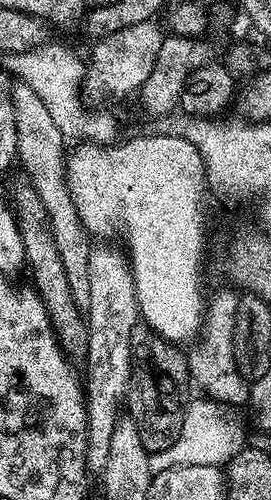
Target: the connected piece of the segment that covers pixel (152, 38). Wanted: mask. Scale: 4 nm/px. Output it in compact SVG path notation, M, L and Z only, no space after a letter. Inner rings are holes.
M153 20L139 22L139 26L98 39L94 43L97 45L93 48L93 57L87 60L84 91L93 96L125 96L140 90L161 49L163 32L155 25Z

